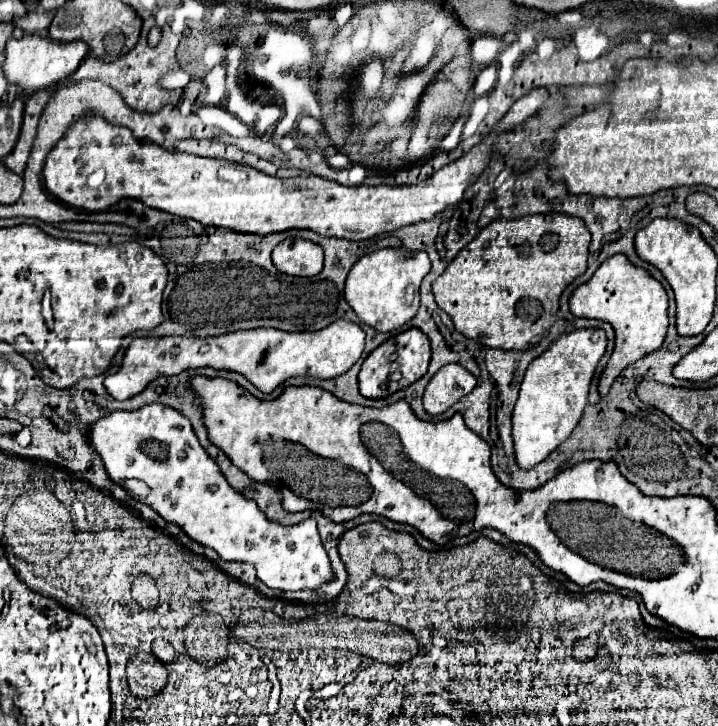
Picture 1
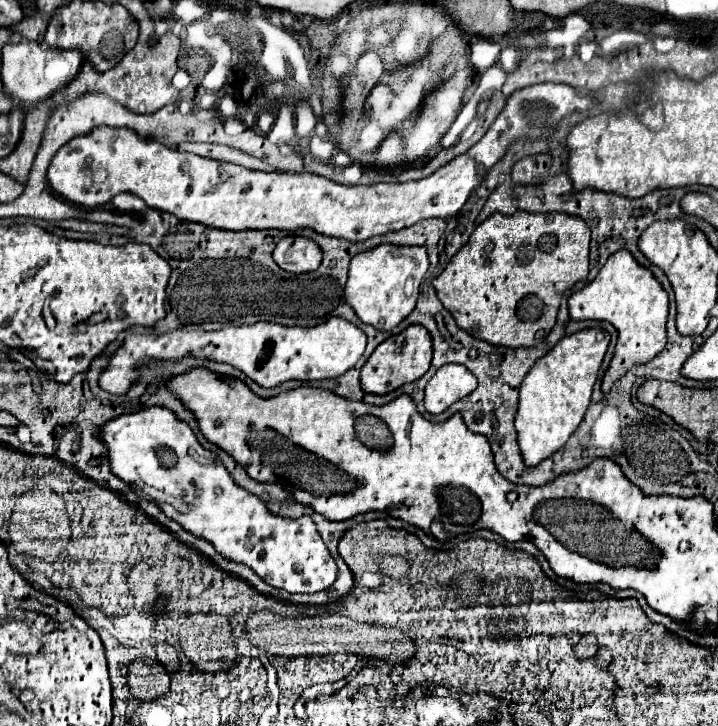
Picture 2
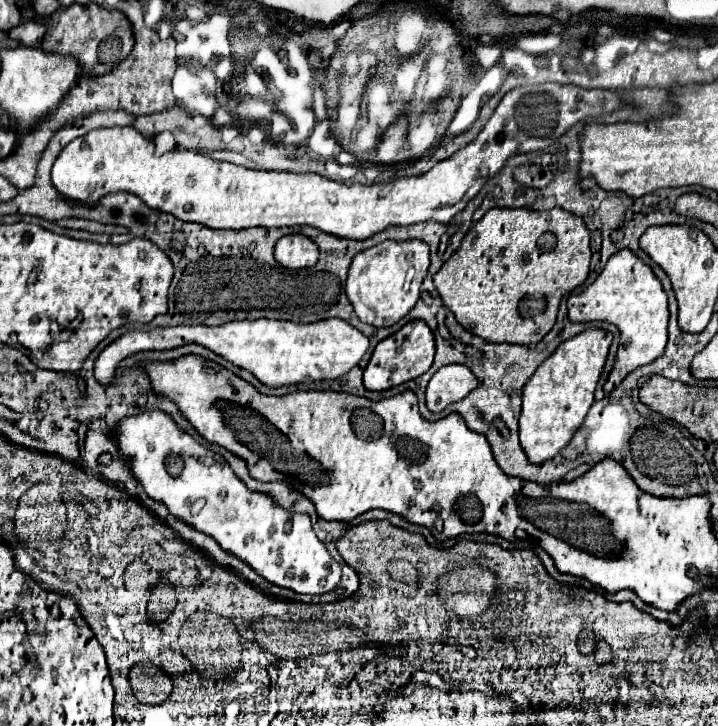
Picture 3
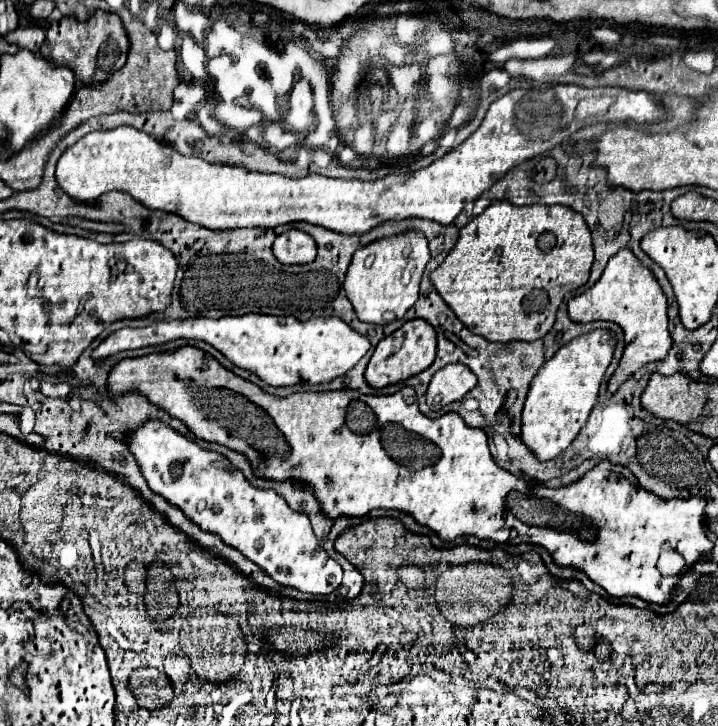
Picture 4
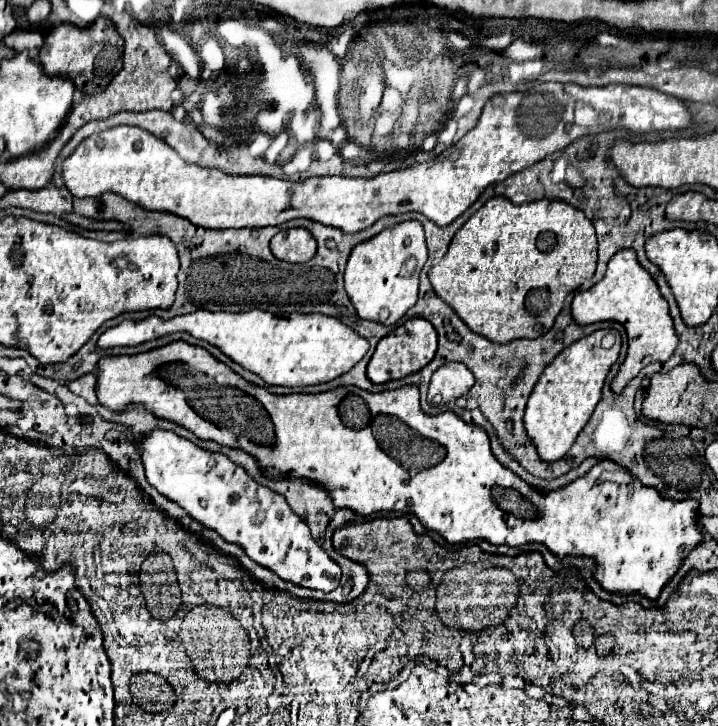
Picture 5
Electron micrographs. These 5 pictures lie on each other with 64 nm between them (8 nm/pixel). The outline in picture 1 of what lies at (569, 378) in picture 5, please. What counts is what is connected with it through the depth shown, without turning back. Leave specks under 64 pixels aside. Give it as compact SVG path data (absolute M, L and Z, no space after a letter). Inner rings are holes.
M574 330L552 342L552 346L528 366L512 412L512 436L520 468L534 468L572 434L588 404L590 382L606 352L606 342L602 330Z

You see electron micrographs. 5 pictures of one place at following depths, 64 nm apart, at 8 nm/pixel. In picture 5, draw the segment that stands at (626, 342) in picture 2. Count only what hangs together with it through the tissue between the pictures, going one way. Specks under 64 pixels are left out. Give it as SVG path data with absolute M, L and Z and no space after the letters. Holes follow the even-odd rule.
M620 250L610 262L604 278L592 288L578 292L572 300L572 316L578 324L594 324L602 320L620 322L628 334L628 354L620 372L612 380L612 390L618 394L624 386L638 376L638 372L650 362L666 362L680 338L674 330L672 316L668 312L668 302L662 298L654 278L640 266L636 252Z

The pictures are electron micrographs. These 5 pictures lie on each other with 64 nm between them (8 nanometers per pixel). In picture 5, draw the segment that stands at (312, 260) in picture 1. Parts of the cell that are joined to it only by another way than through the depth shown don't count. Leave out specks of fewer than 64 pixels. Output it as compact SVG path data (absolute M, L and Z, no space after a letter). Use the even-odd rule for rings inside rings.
M306 228L280 230L270 240L270 250L278 260L308 262L316 252L316 240Z

